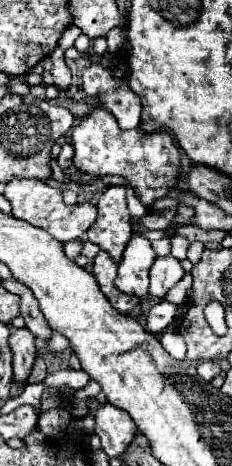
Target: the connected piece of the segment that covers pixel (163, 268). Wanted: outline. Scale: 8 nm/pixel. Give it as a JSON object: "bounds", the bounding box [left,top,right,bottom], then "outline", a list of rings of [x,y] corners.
{"bounds":[149,256,185,298],"outline":[[[157,256],[151,266],[151,284],[149,294],[155,298],[163,298],[167,290],[183,278],[185,270],[181,262],[173,256]]]}

